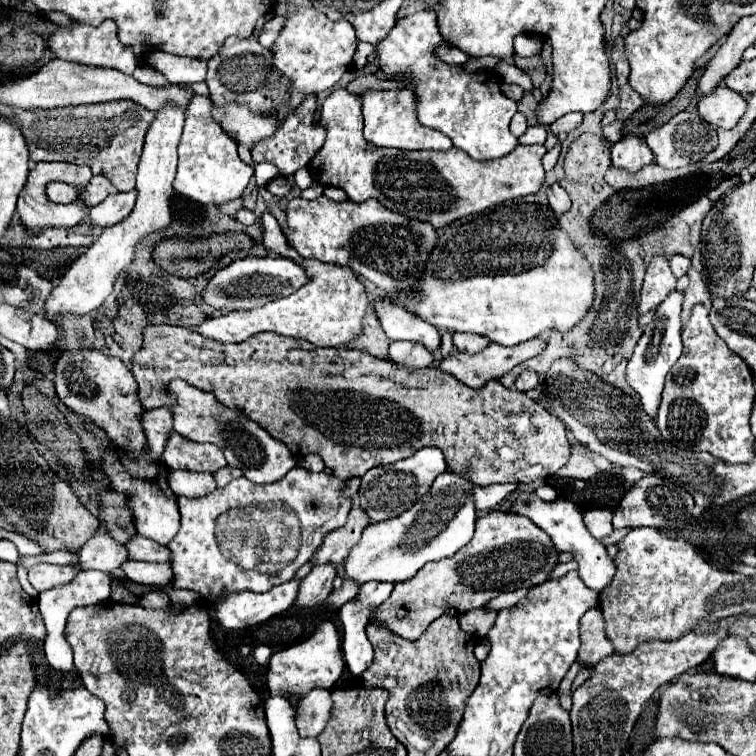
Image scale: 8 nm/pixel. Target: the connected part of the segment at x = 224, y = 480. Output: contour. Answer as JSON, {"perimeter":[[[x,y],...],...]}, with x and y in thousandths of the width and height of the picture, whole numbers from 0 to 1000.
{"perimeter":[[[298,616],[298,619],[292,619],[290,624],[284,624],[282,630],[284,630],[284,635],[287,635],[287,643],[290,643],[290,646],[295,646],[295,643],[300,643],[306,635],[311,635],[311,632],[321,630],[321,624],[316,624],[316,619]]]}

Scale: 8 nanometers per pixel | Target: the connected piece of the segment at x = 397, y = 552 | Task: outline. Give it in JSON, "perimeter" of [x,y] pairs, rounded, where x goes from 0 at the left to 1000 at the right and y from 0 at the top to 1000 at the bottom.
{"perimeter":[[[586,624],[581,635],[570,643],[560,661],[552,661],[533,683],[517,685],[512,690],[488,693],[475,717],[464,725],[454,743],[454,762],[446,759],[443,775],[454,775],[456,767],[470,772],[483,770],[536,770],[546,765],[565,743],[599,735],[607,725],[623,717],[628,701],[628,669],[626,669],[626,640],[618,632],[602,630],[599,624]]]}

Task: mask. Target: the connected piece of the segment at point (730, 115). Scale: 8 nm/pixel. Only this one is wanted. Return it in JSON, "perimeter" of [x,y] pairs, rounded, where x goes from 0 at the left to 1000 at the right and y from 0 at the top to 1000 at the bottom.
{"perimeter":[[[948,116],[935,127],[935,132],[925,135],[925,151],[943,167],[951,169],[972,169],[980,153],[988,148],[988,132],[970,122],[967,116]]]}

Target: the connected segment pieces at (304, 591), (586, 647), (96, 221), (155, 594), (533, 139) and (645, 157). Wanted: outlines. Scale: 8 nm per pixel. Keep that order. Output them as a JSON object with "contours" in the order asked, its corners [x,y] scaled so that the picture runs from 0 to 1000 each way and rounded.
{"contours":[[[[440,746],[414,749],[414,754],[398,767],[396,783],[390,791],[393,804],[414,804],[430,796],[430,791],[440,780],[440,765],[446,754]]],[[[782,804],[769,817],[769,857],[766,857],[766,873],[774,876],[774,881],[784,884],[792,873],[811,865],[808,849],[803,847],[798,836],[798,815],[792,815],[792,804]]],[[[179,251],[155,254],[152,259],[142,259],[142,265],[136,265],[136,270],[118,275],[118,286],[112,291],[115,291],[115,296],[120,296],[126,302],[152,299],[165,286],[171,286],[176,272],[179,272]]],[[[202,780],[192,788],[187,788],[184,799],[189,804],[202,804],[202,807],[213,807],[213,804],[221,804],[224,802],[224,788],[221,783],[213,783],[213,780]]],[[[708,164],[708,167],[700,167],[697,175],[687,183],[687,190],[689,192],[718,192],[724,183],[724,175],[716,164]]],[[[829,180],[808,193],[808,212],[811,212],[813,222],[824,222],[832,230],[840,230],[851,220],[861,217],[864,206],[861,206],[861,198],[856,196],[853,185],[843,183],[843,180]]]]}

